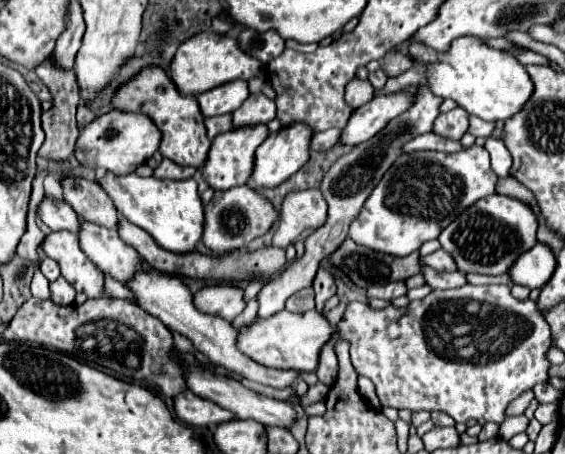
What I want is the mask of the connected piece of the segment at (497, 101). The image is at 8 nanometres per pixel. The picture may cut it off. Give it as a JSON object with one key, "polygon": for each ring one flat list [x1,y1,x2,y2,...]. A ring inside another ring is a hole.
{"polygon":[[459,37,443,53,431,51,429,47,423,47,423,43,411,41,409,53,413,61,425,65,425,83,431,87,433,95,441,99,453,99,461,109,485,121,509,119,531,97,533,83,525,67,519,65,519,61,507,51,493,49,477,37]]}

